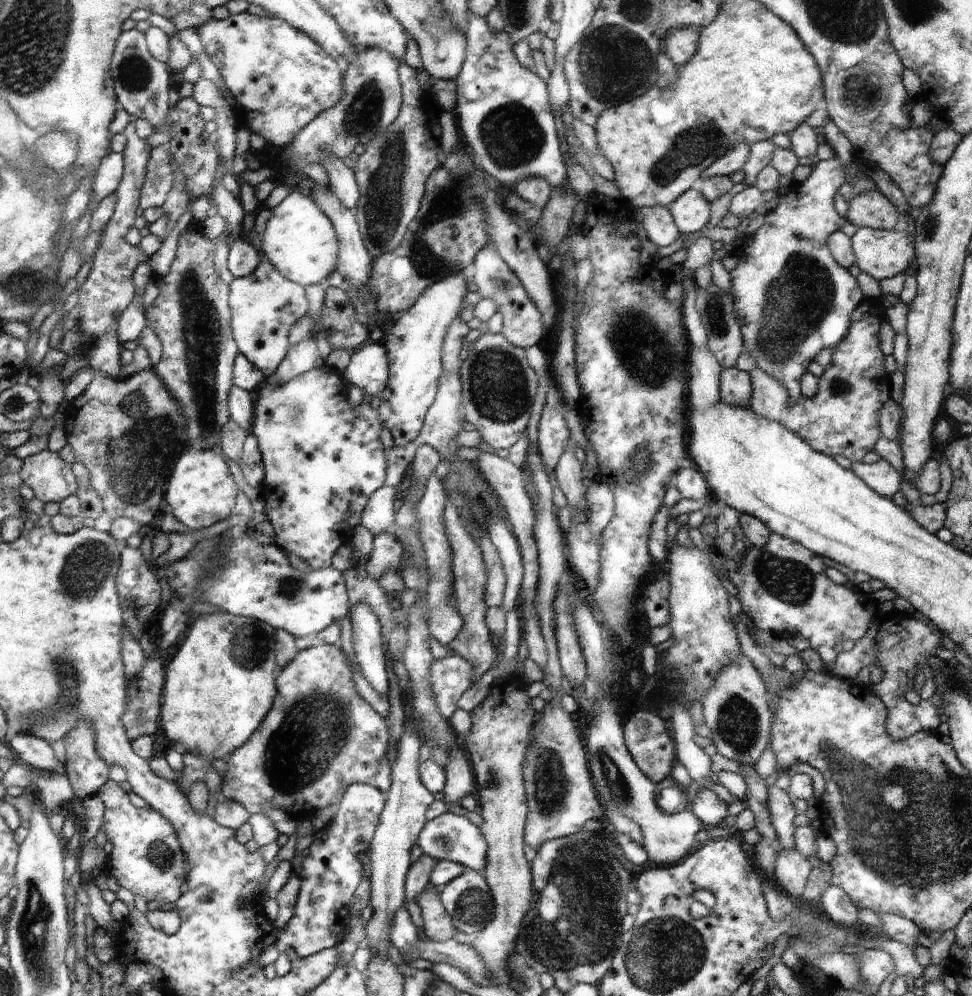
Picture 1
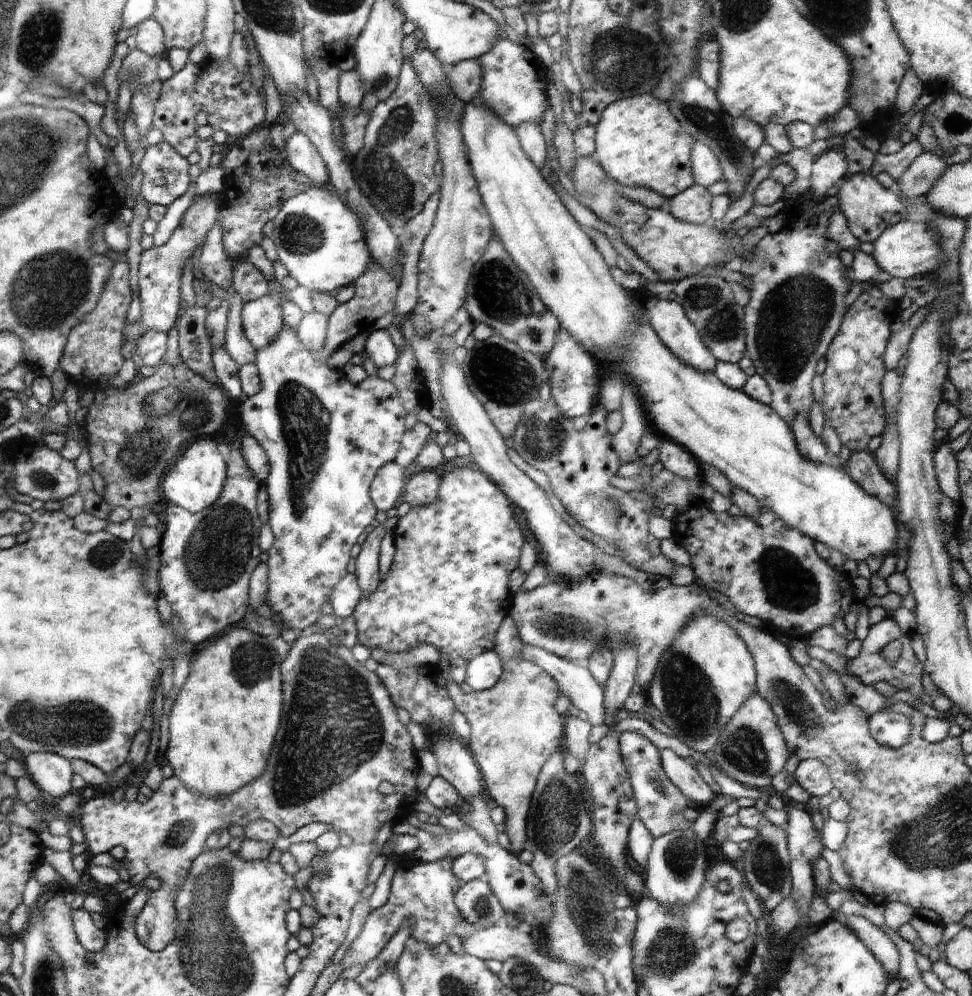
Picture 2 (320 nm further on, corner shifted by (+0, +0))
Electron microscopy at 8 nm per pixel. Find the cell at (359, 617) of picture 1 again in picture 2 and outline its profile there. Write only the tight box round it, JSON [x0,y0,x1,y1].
[354,517,398,596]

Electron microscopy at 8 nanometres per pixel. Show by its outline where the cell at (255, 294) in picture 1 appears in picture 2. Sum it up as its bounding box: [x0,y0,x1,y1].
[243,285,288,351]

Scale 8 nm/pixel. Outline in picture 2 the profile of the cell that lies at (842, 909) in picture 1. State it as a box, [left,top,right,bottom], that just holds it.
[839,915,900,979]

